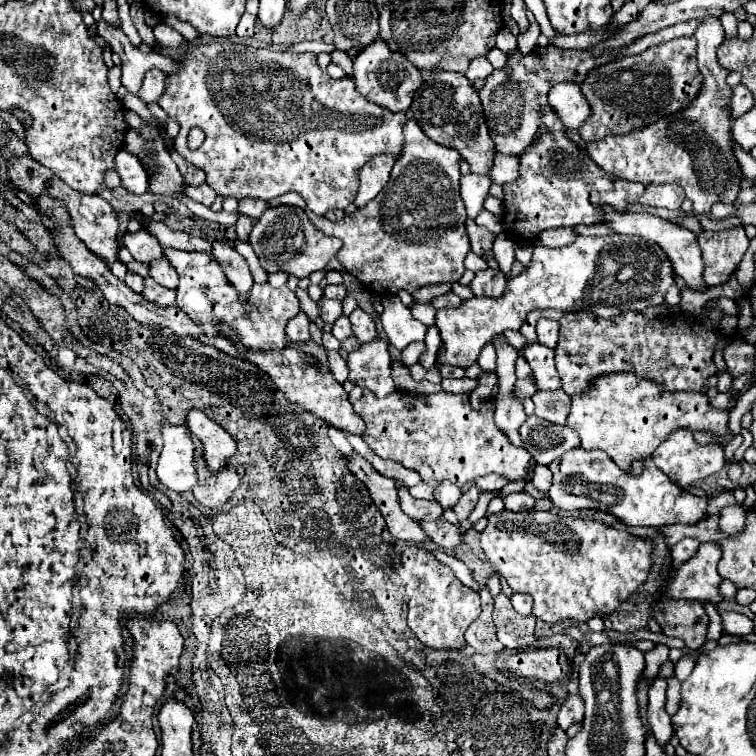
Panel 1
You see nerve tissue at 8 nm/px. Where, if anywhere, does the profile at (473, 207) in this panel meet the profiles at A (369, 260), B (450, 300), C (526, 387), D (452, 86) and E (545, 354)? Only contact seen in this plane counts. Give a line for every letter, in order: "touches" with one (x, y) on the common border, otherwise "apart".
A: touches (461, 197)
B: apart
C: apart
D: touches (479, 174)
E: apart

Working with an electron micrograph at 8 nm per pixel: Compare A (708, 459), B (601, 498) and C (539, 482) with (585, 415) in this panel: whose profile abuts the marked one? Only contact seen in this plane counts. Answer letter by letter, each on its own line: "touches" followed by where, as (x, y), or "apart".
A: touches (661, 443)
B: touches (607, 455)
C: apart

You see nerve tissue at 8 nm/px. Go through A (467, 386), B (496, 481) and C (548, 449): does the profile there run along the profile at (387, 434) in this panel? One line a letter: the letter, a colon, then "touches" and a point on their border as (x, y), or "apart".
A: touches (455, 392)
B: touches (495, 473)
C: touches (527, 451)

